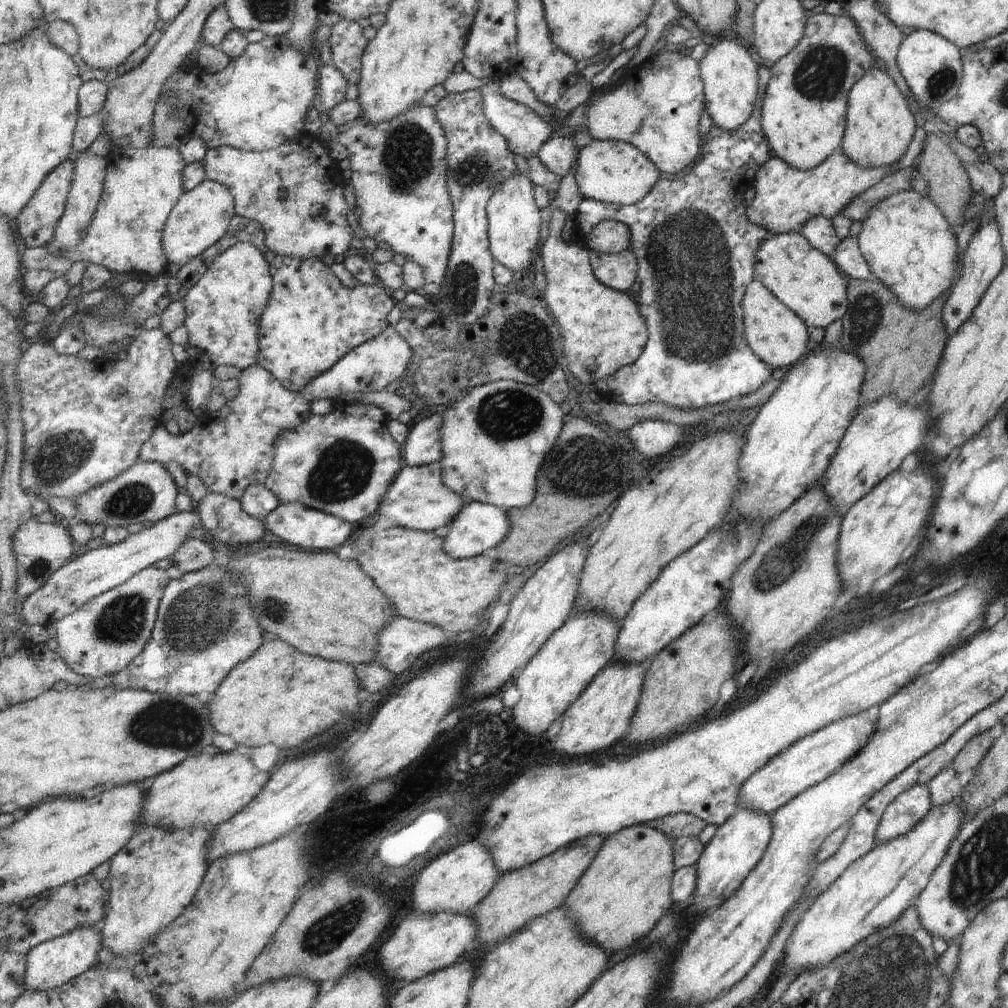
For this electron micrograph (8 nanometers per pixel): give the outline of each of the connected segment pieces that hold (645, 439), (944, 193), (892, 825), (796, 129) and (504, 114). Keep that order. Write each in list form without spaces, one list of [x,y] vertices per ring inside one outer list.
[[[646,420],[627,430],[631,442],[649,458],[667,454],[683,440],[683,428],[665,421]]]
[[[927,133],[914,167],[920,178],[927,180],[927,197],[937,206],[937,210],[943,214],[949,226],[957,230],[961,225],[963,208],[969,204],[971,198],[969,179],[957,156],[945,146],[945,142],[937,138],[935,133]]]
[[[915,784],[885,807],[873,832],[873,847],[907,834],[931,810],[927,785]]]
[[[846,14],[806,17],[801,40],[773,63],[765,85],[759,124],[771,156],[795,170],[811,170],[840,146],[847,92],[873,64],[866,46]]]
[[[491,79],[491,82],[487,82],[480,90],[483,104],[485,104],[485,116],[488,116],[489,120],[491,120],[491,124],[505,136],[514,154],[519,154],[525,159],[529,158],[529,156],[538,156],[541,147],[545,146],[547,141],[555,136],[556,131],[547,120],[543,120],[543,118],[541,118],[539,114],[535,114],[531,108],[505,98],[505,96],[501,94],[501,90],[499,90],[500,83],[501,81],[496,83]]]

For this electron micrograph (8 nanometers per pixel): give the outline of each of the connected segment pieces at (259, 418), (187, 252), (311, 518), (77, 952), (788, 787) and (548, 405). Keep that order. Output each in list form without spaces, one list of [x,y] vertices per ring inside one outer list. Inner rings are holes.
[[[257,364],[241,372],[240,391],[235,400],[229,400],[219,410],[198,417],[195,428],[191,432],[179,435],[171,434],[162,423],[152,438],[144,444],[140,452],[143,462],[157,461],[177,462],[188,475],[198,476],[213,493],[226,494],[229,498],[240,500],[249,486],[266,484],[273,470],[273,458],[277,448],[277,438],[283,432],[295,430],[302,421],[311,416],[311,404],[301,396],[301,392],[293,392],[285,388],[281,381]]]
[[[208,178],[197,188],[184,193],[168,218],[163,232],[163,248],[168,264],[185,266],[189,264],[190,259],[203,254],[205,250],[223,240],[231,230],[235,215],[235,198],[224,184]]]
[[[285,503],[279,505],[263,521],[265,528],[278,536],[286,546],[292,548],[298,546],[299,549],[307,548],[312,551],[335,550],[337,546],[343,546],[352,541],[353,526],[347,520],[327,514],[323,510],[309,508],[301,503]]]
[[[81,926],[61,938],[44,942],[34,948],[27,957],[27,973],[24,976],[25,989],[48,991],[61,988],[67,982],[75,980],[97,962],[103,948],[103,936],[100,926]]]
[[[859,714],[847,716],[791,743],[784,752],[772,756],[765,766],[755,770],[752,775],[749,775],[748,780],[741,784],[737,790],[736,808],[757,810],[768,815],[775,812],[794,796],[821,782],[849,758],[853,758],[873,734],[873,724],[874,722],[863,720]]]
[[[508,378],[465,390],[457,402],[443,411],[443,481],[465,502],[481,501],[499,506],[501,510],[525,508],[537,496],[537,472],[557,444],[565,422],[563,410],[551,396],[535,386],[511,381]]]

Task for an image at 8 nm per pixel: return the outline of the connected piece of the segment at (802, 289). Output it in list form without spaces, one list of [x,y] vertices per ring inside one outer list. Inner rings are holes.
[[[799,233],[768,236],[755,250],[754,279],[759,280],[806,328],[820,327],[840,319],[847,310],[846,277],[825,254],[811,246]]]

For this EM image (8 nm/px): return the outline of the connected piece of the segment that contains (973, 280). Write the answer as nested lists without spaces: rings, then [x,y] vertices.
[[[995,220],[983,224],[979,230],[974,231],[972,234],[972,238],[963,252],[961,276],[948,290],[948,296],[941,312],[941,324],[943,324],[943,328],[949,336],[955,334],[961,324],[965,324],[965,320],[971,316],[973,308],[979,304],[979,300],[981,300],[985,288],[989,286],[989,282],[1001,272],[1003,268],[1003,250],[1001,250],[999,238],[1001,238],[1001,234],[999,234],[999,228],[997,228]]]

